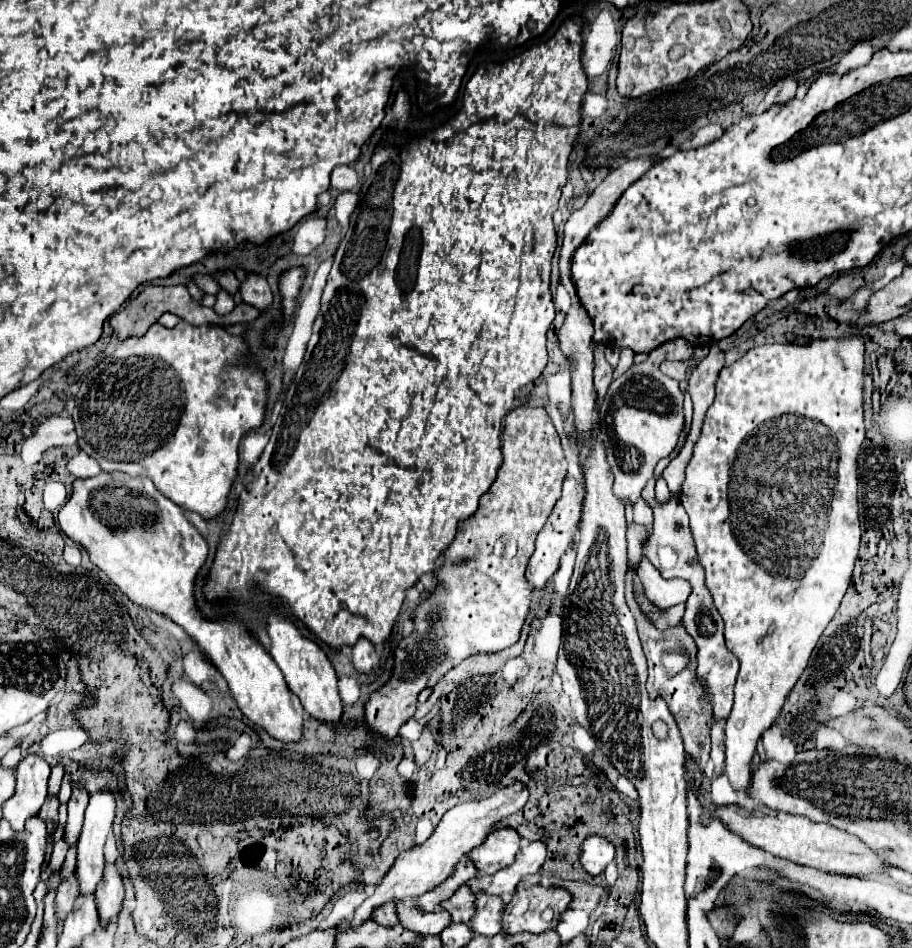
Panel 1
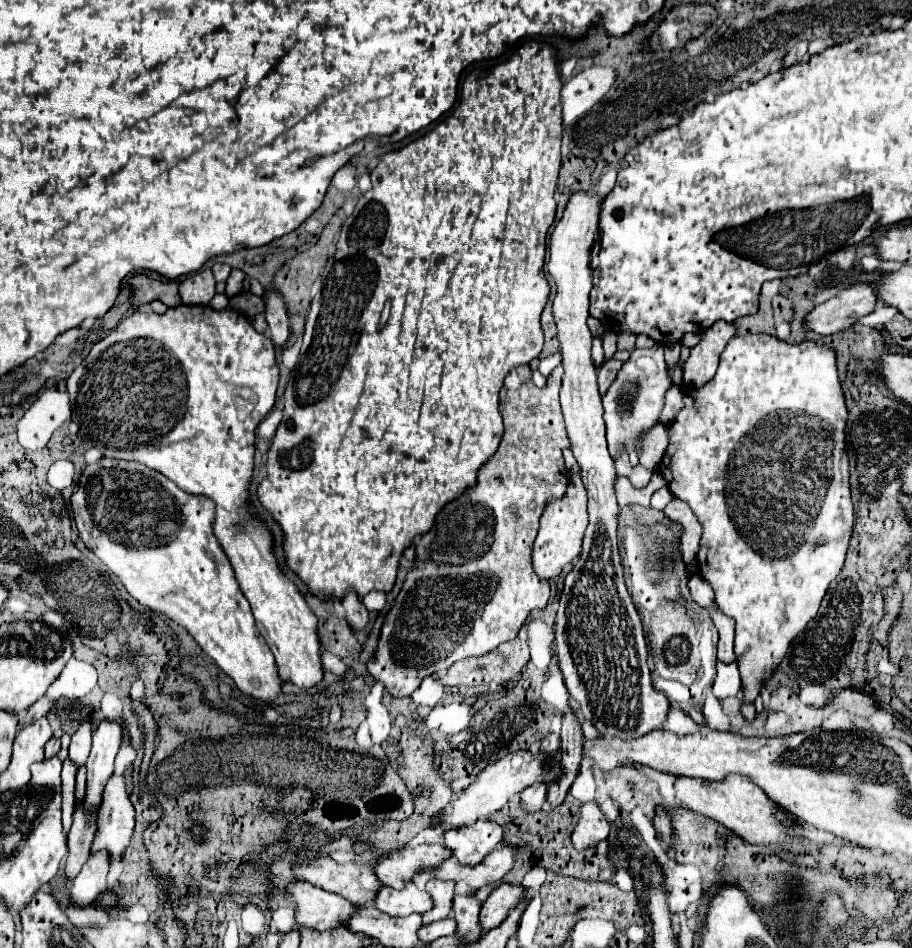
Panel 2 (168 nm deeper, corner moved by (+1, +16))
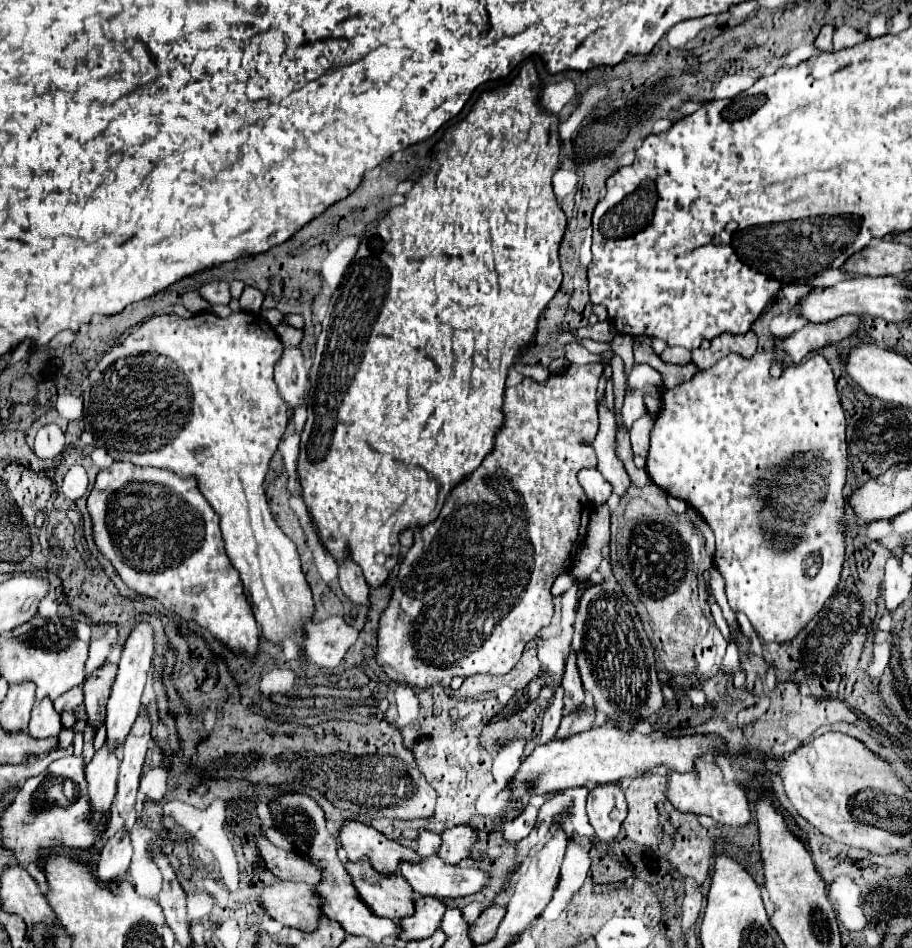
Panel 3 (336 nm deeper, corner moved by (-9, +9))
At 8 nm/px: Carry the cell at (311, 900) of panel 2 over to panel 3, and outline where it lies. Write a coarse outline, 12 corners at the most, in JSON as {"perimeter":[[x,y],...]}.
{"perimeter":[[267,885],[259,905],[271,919],[315,931],[323,915],[311,885]]}

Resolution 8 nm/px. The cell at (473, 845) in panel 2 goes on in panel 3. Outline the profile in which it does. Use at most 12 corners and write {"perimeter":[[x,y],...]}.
{"perimeter":[[457,825],[441,833],[437,855],[447,865],[467,859],[477,831]]}

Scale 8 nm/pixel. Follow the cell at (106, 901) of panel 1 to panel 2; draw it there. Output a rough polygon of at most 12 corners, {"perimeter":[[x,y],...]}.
{"perimeter":[[113,776],[97,812],[93,852],[121,856],[135,812],[125,778]]}

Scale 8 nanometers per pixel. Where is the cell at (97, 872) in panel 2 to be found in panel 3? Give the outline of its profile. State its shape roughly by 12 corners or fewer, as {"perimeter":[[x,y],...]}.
{"perimeter":[[121,827],[101,847],[97,877],[125,875],[133,847]]}

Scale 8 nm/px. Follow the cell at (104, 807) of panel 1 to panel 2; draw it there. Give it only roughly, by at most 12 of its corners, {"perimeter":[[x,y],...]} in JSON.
{"perimeter":[[103,720],[87,760],[85,812],[93,816],[115,770],[123,726]]}

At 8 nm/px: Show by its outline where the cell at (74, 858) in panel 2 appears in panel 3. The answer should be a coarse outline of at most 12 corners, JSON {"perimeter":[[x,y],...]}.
{"perimeter":[[107,745],[87,763],[93,815],[111,811],[119,759]]}

